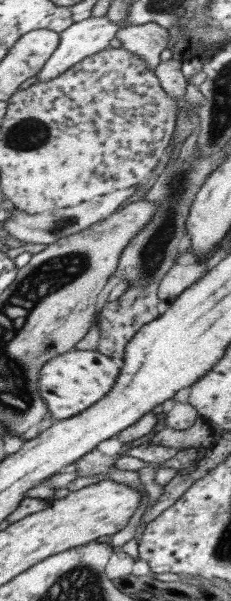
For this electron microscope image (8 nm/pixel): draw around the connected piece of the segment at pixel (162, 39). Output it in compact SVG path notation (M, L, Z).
M154 22L124 26L115 37L121 41L123 49L141 57L145 65L154 70L161 62L160 53L170 41L168 30Z

